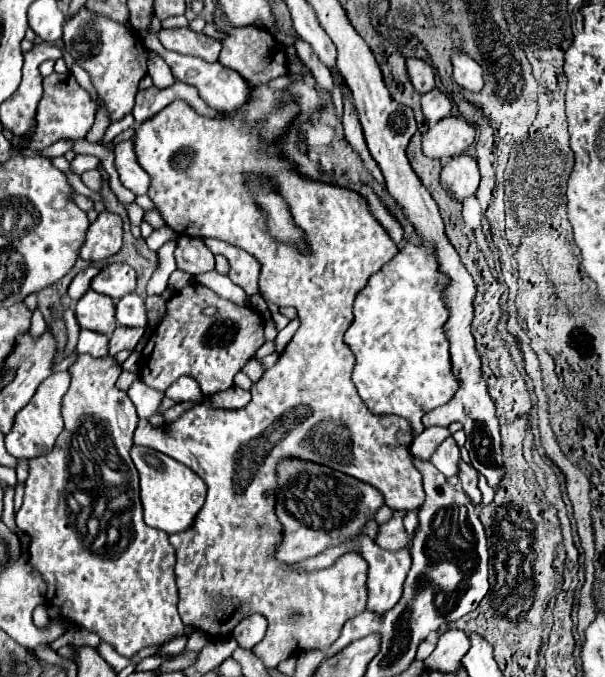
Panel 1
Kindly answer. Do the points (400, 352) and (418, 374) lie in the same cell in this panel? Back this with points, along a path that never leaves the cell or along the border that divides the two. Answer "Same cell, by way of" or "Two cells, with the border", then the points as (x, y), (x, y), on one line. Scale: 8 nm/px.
Same cell, by way of (409, 362)

